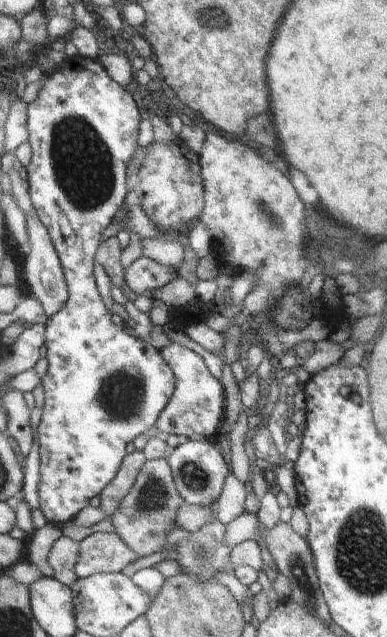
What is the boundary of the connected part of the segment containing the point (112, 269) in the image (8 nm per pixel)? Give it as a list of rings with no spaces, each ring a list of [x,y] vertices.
[[[110,237],[102,243],[96,259],[105,267],[115,285],[123,291],[126,297],[131,301],[135,301],[139,294],[127,283],[127,271],[123,267],[123,263],[121,263],[123,250],[119,237]]]

